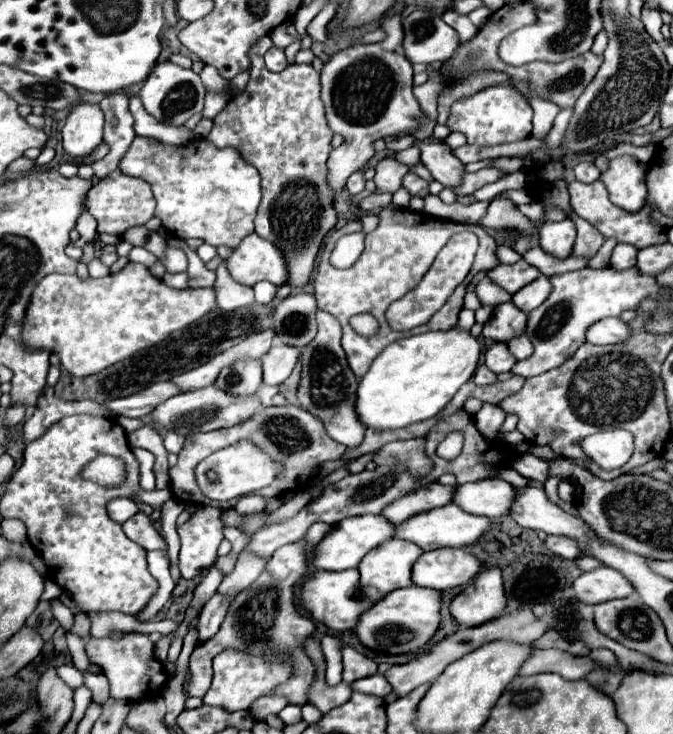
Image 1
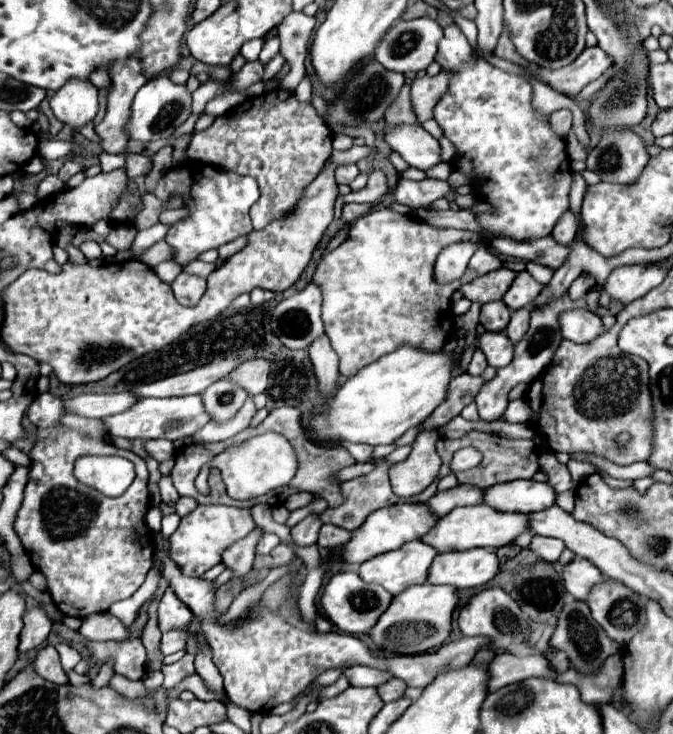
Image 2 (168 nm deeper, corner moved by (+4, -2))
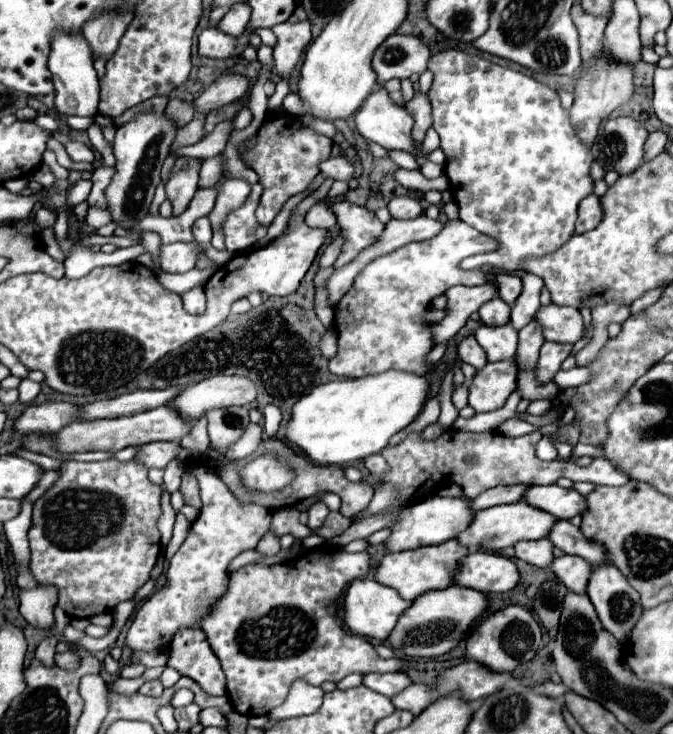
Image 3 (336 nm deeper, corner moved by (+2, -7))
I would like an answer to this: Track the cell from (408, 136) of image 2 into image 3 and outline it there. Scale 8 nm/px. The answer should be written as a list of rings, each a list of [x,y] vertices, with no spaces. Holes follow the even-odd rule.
[[[383,86],[363,102],[355,114],[355,126],[363,138],[381,144],[385,150],[405,150],[413,156],[419,150],[411,142],[413,118],[403,106],[389,98]]]

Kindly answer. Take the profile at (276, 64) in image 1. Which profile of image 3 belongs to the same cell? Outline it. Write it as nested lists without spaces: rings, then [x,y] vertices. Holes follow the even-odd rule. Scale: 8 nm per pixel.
[[[223,74],[219,76],[195,102],[195,112],[211,112],[217,110],[229,102],[239,100],[249,88],[249,80],[239,74]]]

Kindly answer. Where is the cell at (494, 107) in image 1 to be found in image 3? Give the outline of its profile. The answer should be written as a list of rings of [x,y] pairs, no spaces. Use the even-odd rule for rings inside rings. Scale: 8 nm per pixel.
[[[443,50],[435,56],[431,56],[429,70],[433,72],[433,84],[427,92],[427,98],[431,100],[431,106],[433,106],[433,128],[441,138],[441,150],[447,154],[445,174],[447,174],[451,186],[459,188],[459,190],[451,190],[451,194],[453,194],[457,206],[459,206],[459,218],[463,222],[467,222],[469,226],[473,226],[475,230],[479,230],[481,234],[487,234],[487,236],[491,236],[499,242],[499,248],[493,250],[493,252],[485,252],[485,254],[465,258],[461,262],[461,268],[469,270],[469,268],[491,266],[491,268],[499,268],[499,270],[507,270],[507,272],[517,272],[517,270],[523,270],[521,264],[527,260],[527,256],[541,258],[541,256],[547,256],[551,252],[555,252],[559,246],[565,244],[565,240],[569,240],[575,234],[577,206],[585,196],[589,196],[593,192],[593,178],[591,178],[593,154],[591,154],[591,148],[583,146],[583,142],[577,138],[575,128],[571,126],[569,112],[563,110],[563,106],[559,102],[559,94],[555,90],[551,90],[549,86],[533,80],[527,74],[521,74],[521,72],[511,70],[511,68],[503,68],[503,66],[493,64],[485,58],[471,56],[471,54],[465,54],[461,50]]]

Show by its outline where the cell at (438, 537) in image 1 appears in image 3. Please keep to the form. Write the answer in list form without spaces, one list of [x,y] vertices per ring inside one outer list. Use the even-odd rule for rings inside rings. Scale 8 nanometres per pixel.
[[[517,502],[517,504],[505,504],[505,506],[493,506],[493,508],[485,508],[479,510],[475,514],[475,520],[471,522],[471,526],[461,532],[457,536],[457,540],[461,540],[461,544],[469,546],[471,552],[475,550],[493,550],[499,552],[503,548],[513,546],[519,540],[539,540],[539,538],[547,538],[549,532],[553,530],[557,518],[545,510],[539,510],[527,502]]]

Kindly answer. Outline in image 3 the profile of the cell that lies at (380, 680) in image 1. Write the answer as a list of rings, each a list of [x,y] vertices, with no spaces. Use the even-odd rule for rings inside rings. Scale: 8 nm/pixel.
[[[411,684],[397,698],[393,698],[393,704],[399,710],[409,710],[415,716],[419,716],[433,700],[435,700],[435,696],[431,694],[431,690],[425,684]]]

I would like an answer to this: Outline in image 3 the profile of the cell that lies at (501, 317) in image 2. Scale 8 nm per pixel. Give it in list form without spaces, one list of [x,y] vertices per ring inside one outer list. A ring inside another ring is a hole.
[[[499,296],[485,302],[481,306],[481,310],[479,310],[481,322],[487,324],[487,326],[503,326],[503,324],[507,324],[509,314],[511,314],[511,306],[507,302],[503,302]]]

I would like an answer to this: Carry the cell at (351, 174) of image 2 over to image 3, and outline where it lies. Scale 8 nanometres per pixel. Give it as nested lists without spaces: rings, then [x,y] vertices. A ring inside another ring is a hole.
[[[331,156],[323,164],[319,164],[319,170],[323,176],[331,176],[335,180],[349,182],[353,178],[353,164],[345,156]]]

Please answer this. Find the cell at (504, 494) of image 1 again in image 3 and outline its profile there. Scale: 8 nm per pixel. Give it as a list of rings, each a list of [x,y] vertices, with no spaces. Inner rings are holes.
[[[531,486],[525,492],[525,502],[535,504],[537,508],[545,508],[545,512],[551,512],[557,518],[571,520],[577,514],[583,514],[587,510],[585,496],[581,496],[577,490],[565,490],[561,486]]]

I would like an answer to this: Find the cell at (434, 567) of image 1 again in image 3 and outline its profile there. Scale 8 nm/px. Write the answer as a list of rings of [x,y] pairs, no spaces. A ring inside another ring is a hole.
[[[473,552],[465,556],[461,572],[457,572],[457,584],[487,594],[509,592],[519,584],[519,570],[513,558],[491,552]]]

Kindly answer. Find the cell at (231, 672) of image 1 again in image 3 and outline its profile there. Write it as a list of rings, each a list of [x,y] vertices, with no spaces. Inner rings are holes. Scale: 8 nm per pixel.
[[[321,544],[313,550],[305,550],[295,560],[285,564],[247,564],[231,574],[227,594],[213,606],[213,612],[201,620],[201,630],[205,632],[213,654],[221,662],[221,668],[227,676],[229,700],[237,712],[243,716],[265,716],[285,702],[291,682],[297,678],[303,678],[313,686],[321,686],[327,680],[339,682],[353,672],[381,674],[401,670],[401,662],[397,658],[381,658],[365,638],[349,632],[331,612],[345,586],[351,580],[367,576],[369,570],[369,552],[341,552],[339,548]]]

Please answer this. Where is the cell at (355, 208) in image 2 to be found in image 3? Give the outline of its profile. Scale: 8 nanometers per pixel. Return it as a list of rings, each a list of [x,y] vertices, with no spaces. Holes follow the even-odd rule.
[[[337,236],[335,242],[331,242],[329,248],[325,248],[323,256],[319,258],[319,270],[333,266],[335,260],[337,260],[337,256],[339,256],[339,250],[341,250],[341,236]]]

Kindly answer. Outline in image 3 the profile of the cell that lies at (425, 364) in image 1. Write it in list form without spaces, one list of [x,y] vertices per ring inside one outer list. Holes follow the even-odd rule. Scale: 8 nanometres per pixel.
[[[397,370],[319,384],[291,408],[285,442],[299,446],[317,466],[353,464],[381,452],[393,434],[407,428],[419,416],[429,388],[431,384],[425,376]]]

